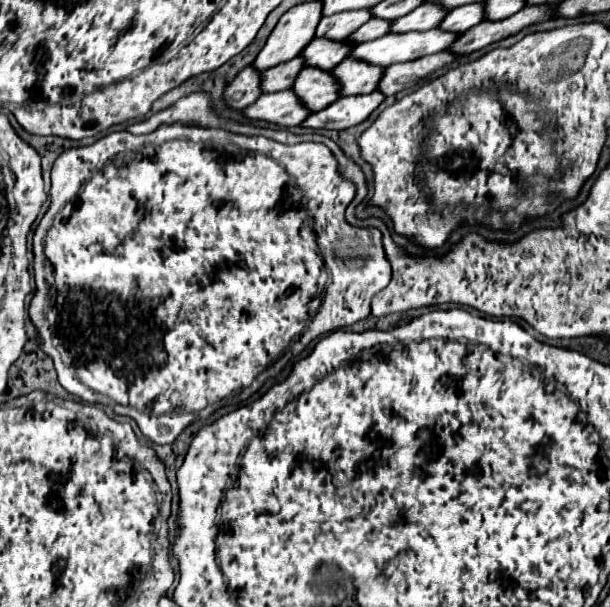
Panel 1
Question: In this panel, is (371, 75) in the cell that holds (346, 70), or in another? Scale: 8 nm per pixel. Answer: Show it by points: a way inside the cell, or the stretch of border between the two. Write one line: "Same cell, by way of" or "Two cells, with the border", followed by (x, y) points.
Same cell, by way of (363, 77)

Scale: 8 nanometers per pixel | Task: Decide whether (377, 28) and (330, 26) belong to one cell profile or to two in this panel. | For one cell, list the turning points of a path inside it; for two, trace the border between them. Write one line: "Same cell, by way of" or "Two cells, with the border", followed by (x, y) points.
Two cells, with the border (345, 40), (351, 33), (354, 33), (357, 29), (360, 29), (363, 23), (367, 23), (367, 21), (369, 21), (369, 19), (372, 18)

